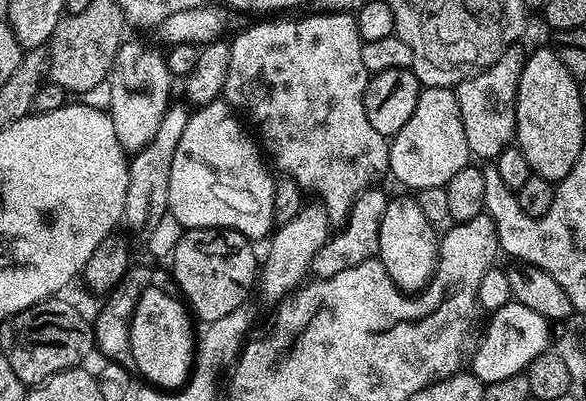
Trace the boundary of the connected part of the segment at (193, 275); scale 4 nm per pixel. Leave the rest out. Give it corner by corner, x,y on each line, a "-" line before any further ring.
217,226
184,229
169,265
179,285
178,293
198,321
200,318
201,323
208,324
220,320
221,316
228,315
242,301
252,297
251,289
257,286
257,262
255,266
255,250
251,246
254,246
252,239
236,230
220,230

